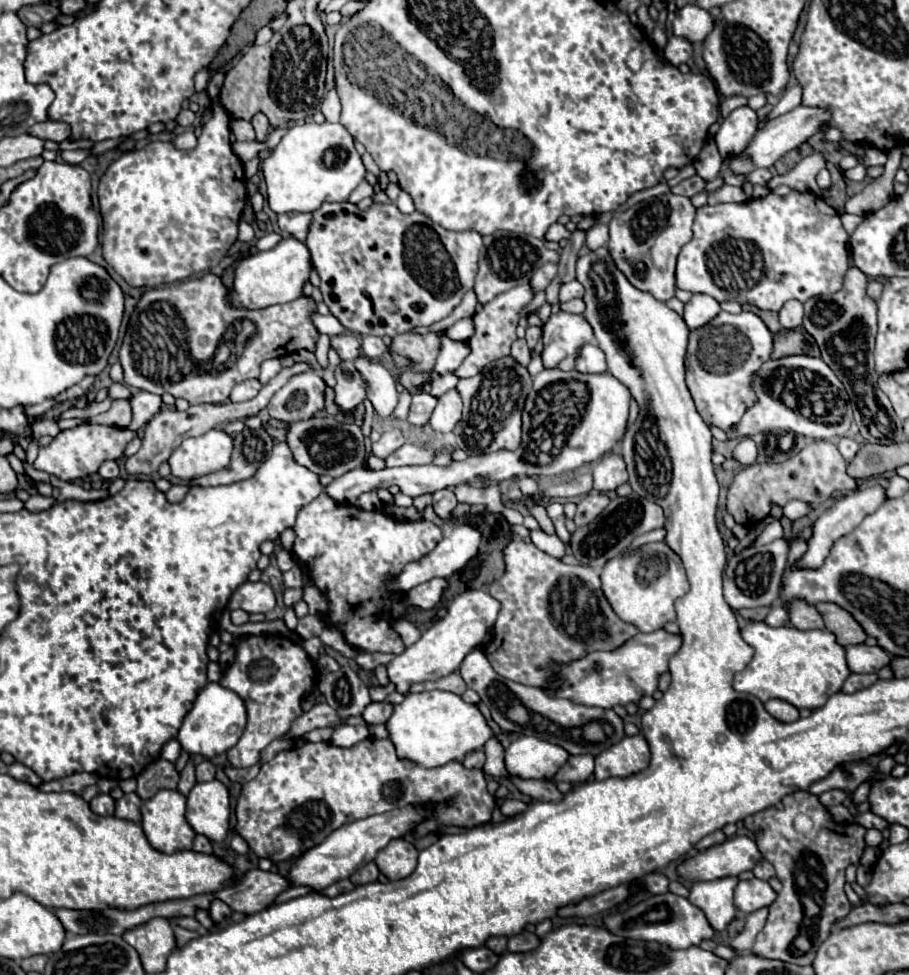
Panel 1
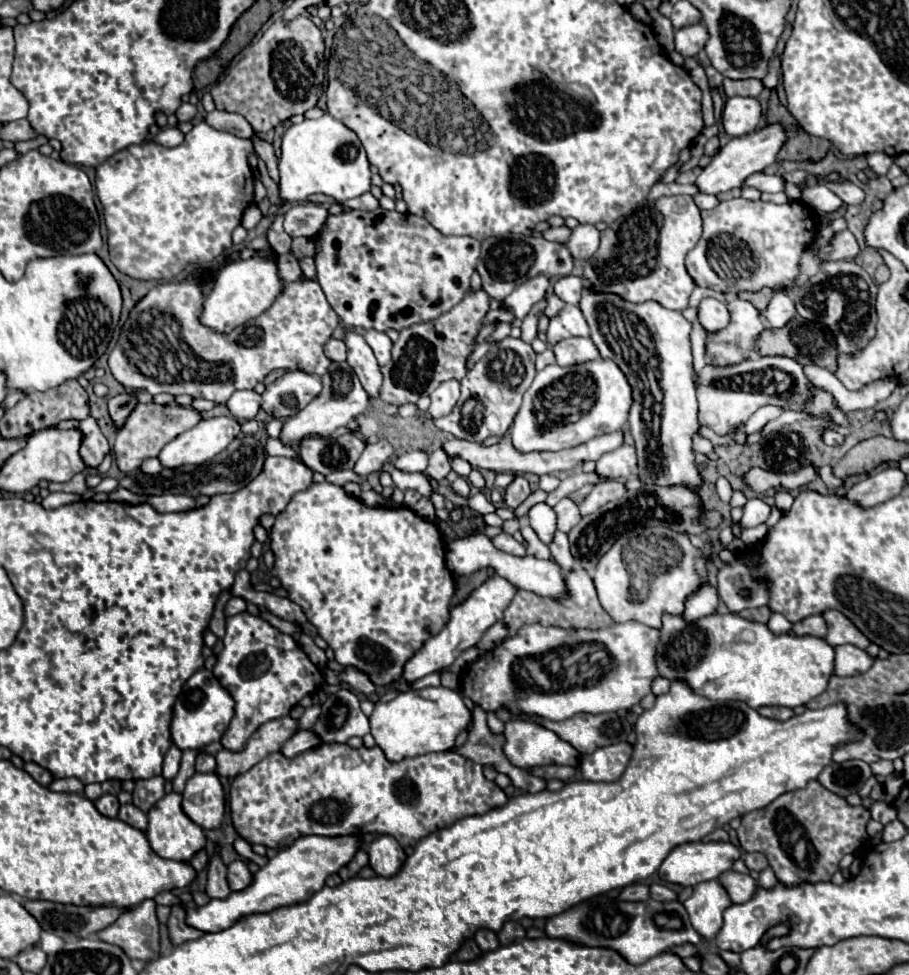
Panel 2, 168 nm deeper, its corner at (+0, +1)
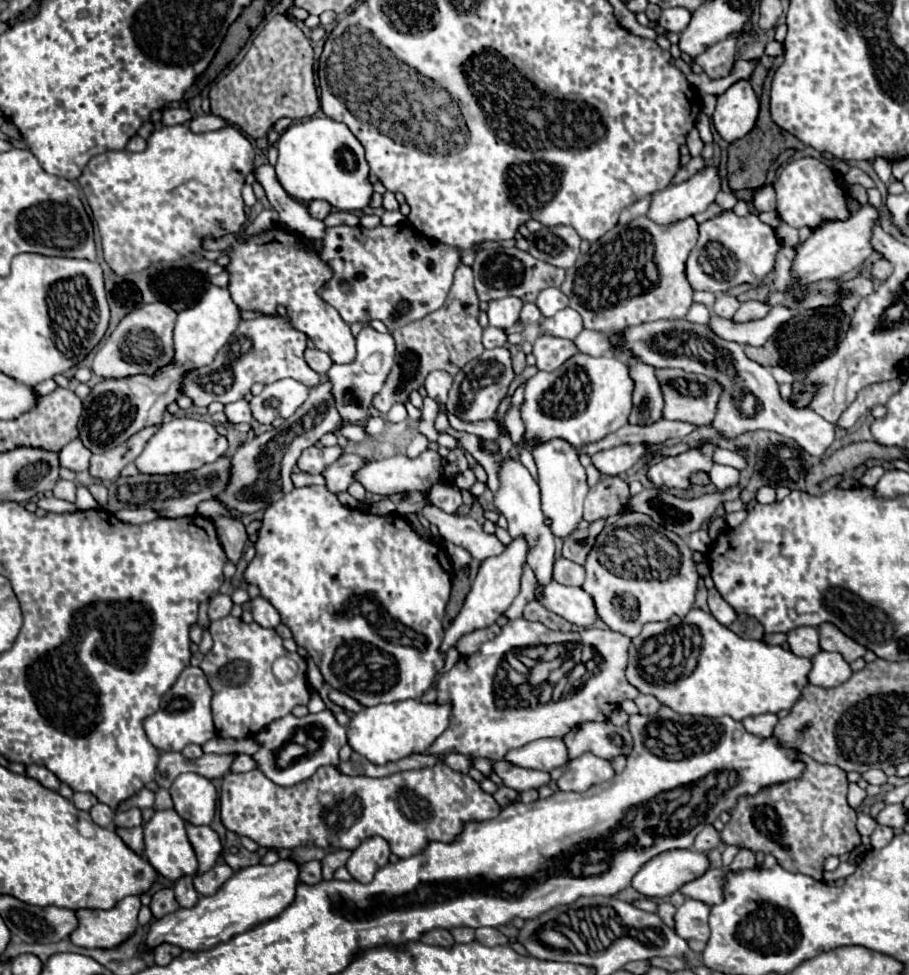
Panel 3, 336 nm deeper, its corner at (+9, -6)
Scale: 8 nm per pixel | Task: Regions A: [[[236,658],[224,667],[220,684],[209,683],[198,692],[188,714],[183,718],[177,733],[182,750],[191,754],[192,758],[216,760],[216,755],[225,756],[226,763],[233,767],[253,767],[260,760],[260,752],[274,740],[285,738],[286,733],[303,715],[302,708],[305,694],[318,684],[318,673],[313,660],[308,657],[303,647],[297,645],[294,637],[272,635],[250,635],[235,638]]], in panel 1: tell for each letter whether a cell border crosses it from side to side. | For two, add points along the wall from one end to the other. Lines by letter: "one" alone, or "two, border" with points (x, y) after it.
A: two, border (219, 684), (233, 690), (240, 697), (245, 705), (246, 712), (244, 731), (225, 756)

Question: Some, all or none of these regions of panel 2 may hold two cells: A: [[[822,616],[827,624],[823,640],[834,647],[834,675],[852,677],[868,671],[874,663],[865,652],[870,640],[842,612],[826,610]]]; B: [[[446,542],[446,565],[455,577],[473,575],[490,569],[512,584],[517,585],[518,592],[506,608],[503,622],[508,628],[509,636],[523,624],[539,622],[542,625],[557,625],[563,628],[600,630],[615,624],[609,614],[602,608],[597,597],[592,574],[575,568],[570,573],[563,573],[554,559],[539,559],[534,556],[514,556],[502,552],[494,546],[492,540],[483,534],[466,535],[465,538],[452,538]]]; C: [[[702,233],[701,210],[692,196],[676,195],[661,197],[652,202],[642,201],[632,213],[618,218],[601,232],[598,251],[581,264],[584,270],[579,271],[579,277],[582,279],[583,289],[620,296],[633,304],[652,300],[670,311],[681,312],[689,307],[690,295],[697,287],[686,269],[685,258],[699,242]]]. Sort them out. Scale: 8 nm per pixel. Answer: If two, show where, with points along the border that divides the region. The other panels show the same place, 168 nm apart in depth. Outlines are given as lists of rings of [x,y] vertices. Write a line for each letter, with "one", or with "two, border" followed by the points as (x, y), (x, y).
A: two, border (834, 647), (843, 643), (852, 643), (864, 650)
B: two, border (564, 573), (568, 589), (568, 594), (564, 598), (544, 597), (529, 590), (519, 589)
C: one

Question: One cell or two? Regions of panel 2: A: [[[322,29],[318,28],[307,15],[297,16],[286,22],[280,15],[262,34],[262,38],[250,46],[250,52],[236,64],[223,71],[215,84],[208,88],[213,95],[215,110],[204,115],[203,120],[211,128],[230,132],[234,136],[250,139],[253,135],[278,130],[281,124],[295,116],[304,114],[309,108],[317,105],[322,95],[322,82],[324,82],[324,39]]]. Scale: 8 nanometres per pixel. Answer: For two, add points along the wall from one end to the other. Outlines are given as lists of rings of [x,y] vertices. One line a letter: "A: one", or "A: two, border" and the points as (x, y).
A: two, border (215, 109), (239, 113), (247, 121), (255, 134)

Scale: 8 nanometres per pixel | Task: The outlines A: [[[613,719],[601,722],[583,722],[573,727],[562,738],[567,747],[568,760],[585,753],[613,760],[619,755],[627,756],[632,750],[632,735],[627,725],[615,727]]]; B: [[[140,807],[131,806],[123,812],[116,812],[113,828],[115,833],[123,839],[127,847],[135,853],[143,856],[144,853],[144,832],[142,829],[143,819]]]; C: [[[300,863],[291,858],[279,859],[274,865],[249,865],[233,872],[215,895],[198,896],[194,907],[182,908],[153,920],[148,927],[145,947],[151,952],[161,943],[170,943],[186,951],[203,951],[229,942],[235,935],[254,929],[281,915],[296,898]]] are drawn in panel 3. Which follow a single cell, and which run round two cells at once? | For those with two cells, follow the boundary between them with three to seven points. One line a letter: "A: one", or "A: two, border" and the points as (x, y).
A: one
B: two, border (113, 826), (127, 827), (141, 826)
C: one

